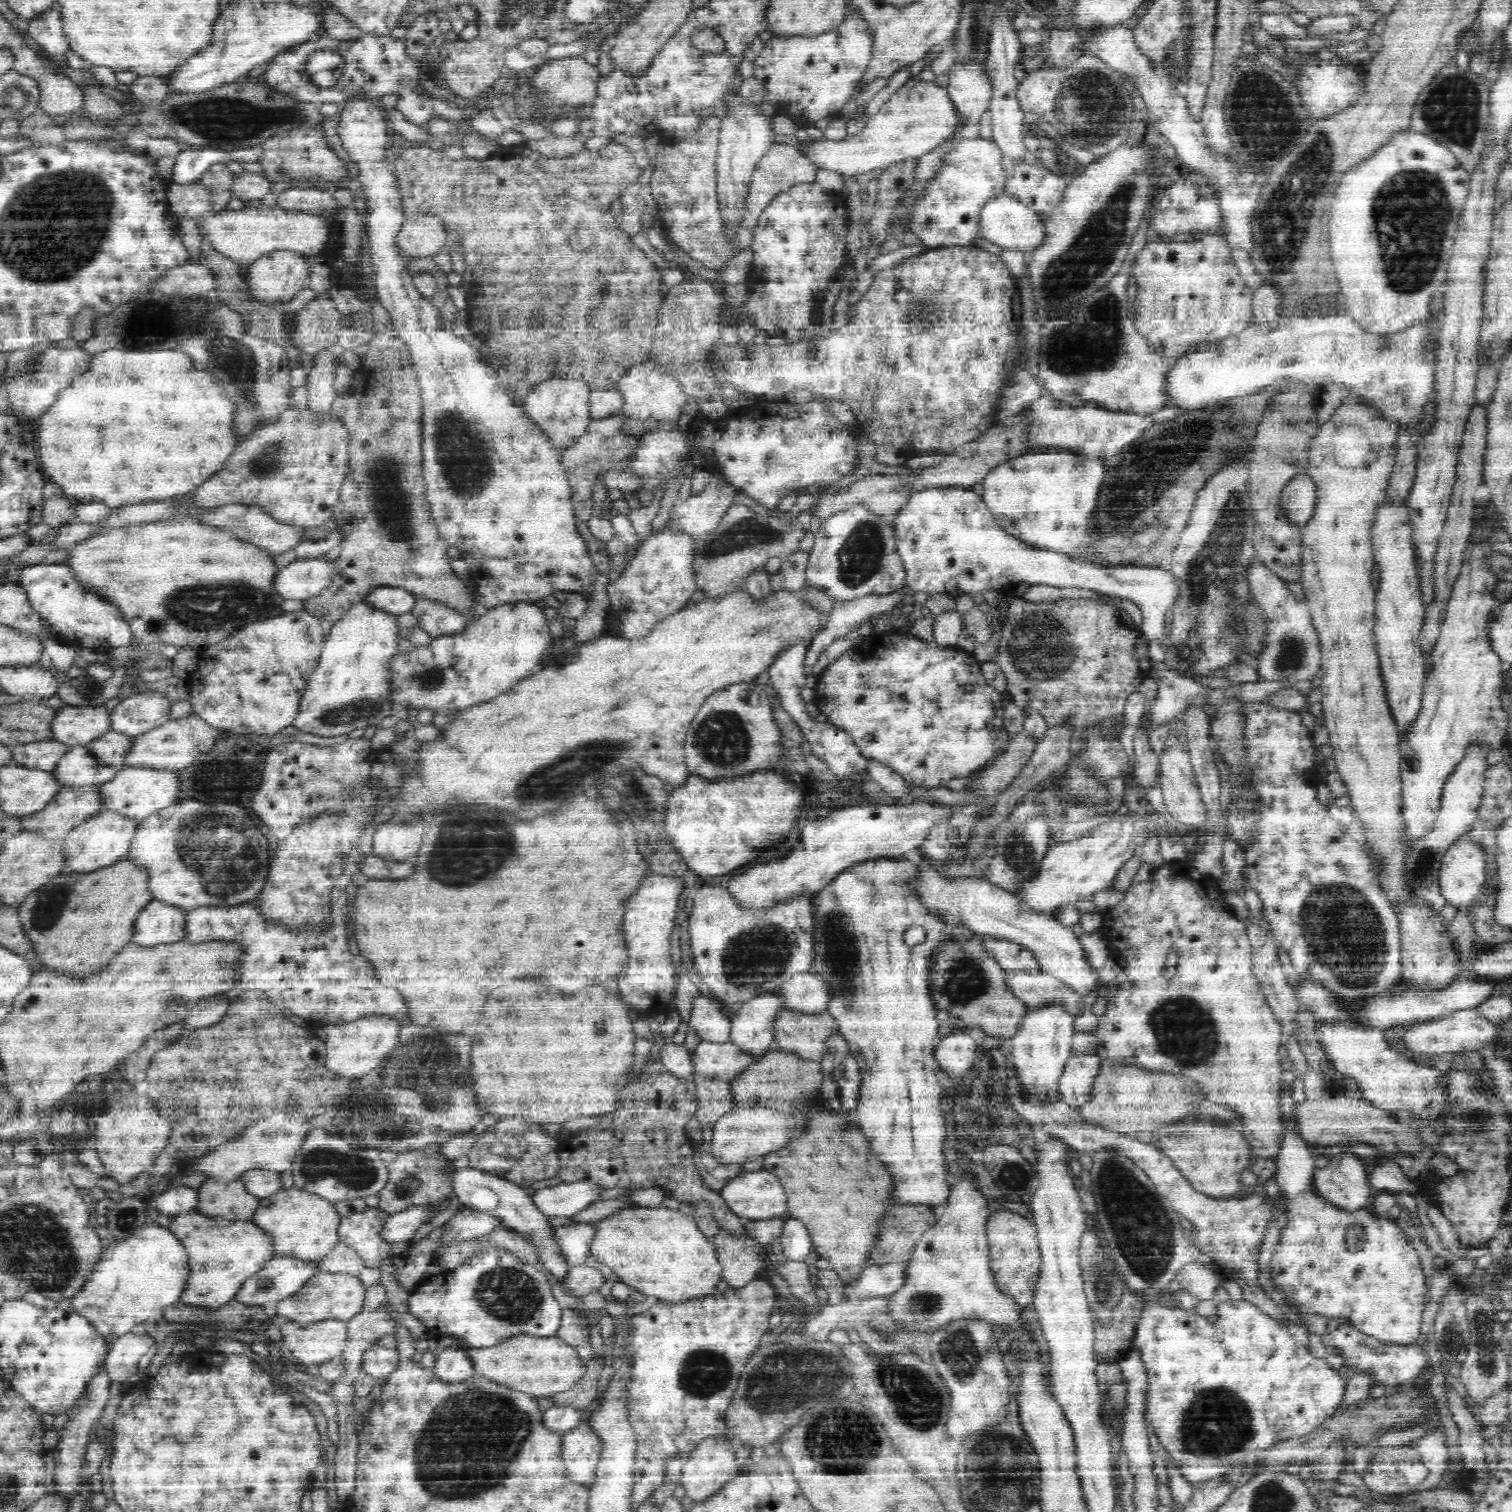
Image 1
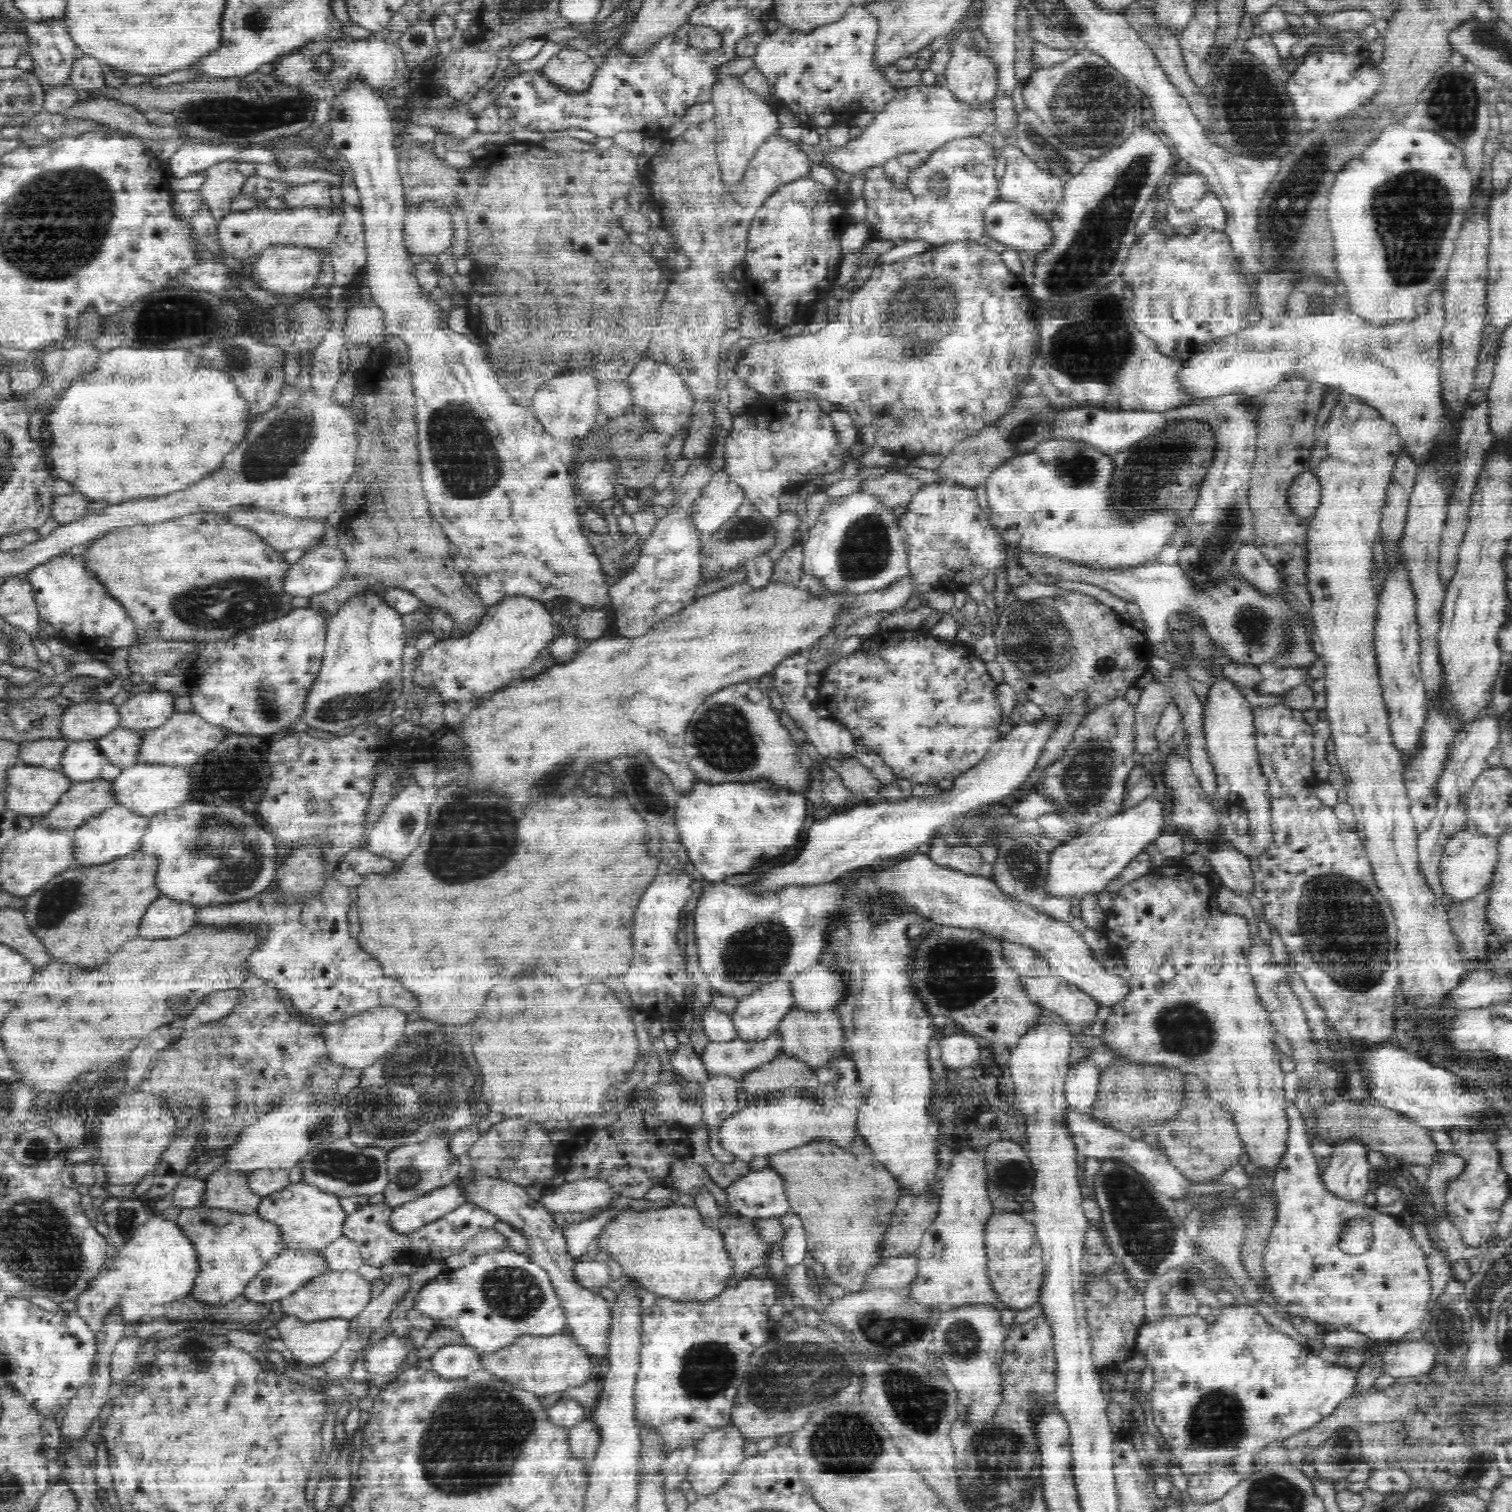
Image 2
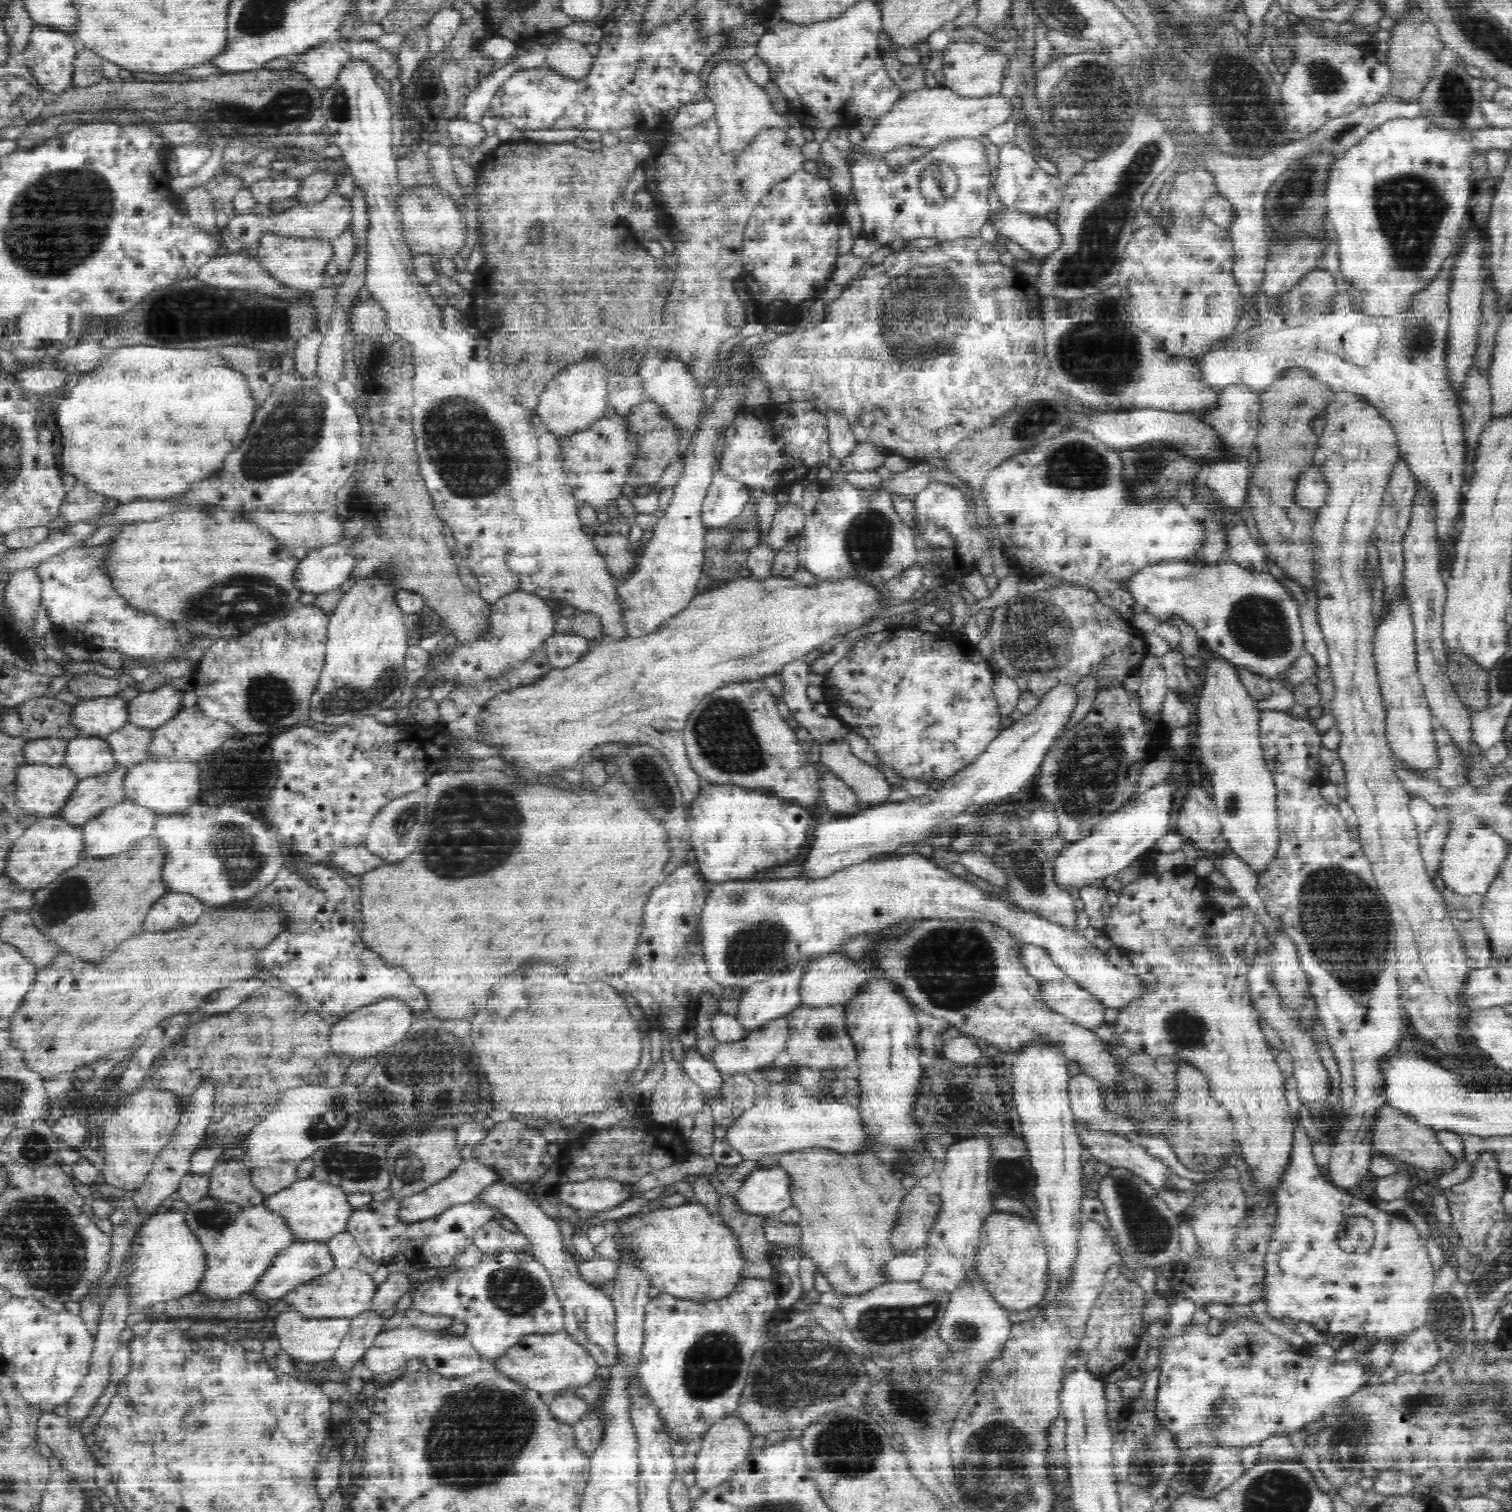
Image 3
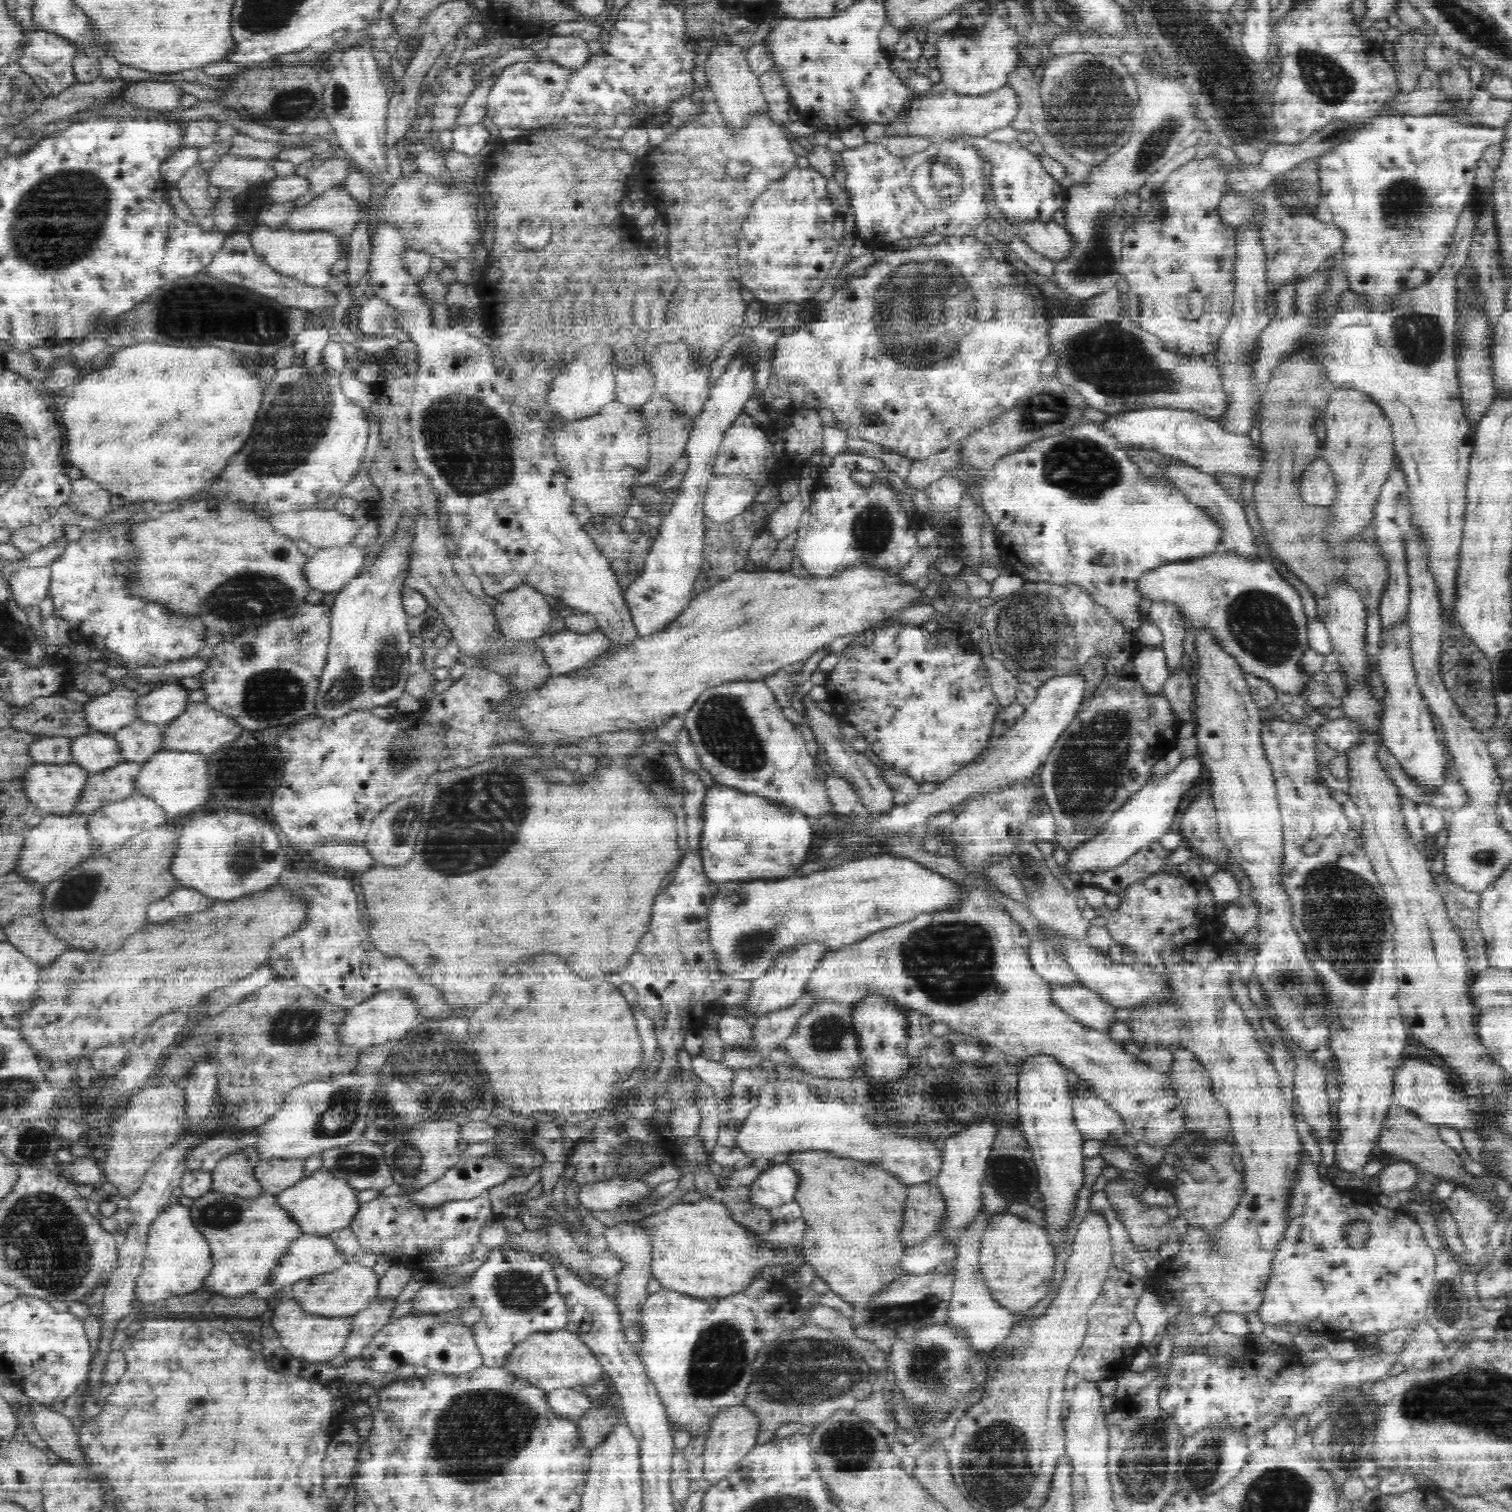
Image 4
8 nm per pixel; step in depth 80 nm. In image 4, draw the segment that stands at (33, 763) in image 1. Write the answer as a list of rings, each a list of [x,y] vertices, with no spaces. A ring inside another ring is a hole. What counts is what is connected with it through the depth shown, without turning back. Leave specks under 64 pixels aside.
[[[39,736],[29,746],[29,753],[40,764],[76,763],[71,749],[72,743],[73,739],[68,736]]]

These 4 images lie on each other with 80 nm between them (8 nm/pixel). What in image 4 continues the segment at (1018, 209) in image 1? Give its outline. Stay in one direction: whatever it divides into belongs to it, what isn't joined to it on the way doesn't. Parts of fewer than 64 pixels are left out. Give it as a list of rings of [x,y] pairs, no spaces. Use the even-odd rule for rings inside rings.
[[[1054,221],[1031,222],[1012,228],[1010,234],[1013,233],[1054,263],[1059,263],[1069,257],[1079,243],[1066,225],[1062,226]]]

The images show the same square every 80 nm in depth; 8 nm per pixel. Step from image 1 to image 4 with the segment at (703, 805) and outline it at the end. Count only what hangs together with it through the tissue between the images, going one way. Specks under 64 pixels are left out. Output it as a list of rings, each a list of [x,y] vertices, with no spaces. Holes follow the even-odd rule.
[[[722,786],[709,789],[705,807],[706,828],[700,853],[704,858],[703,870],[709,880],[720,883],[777,881],[796,877],[795,870],[802,868],[804,862],[808,862],[810,852],[814,848],[814,822],[801,812],[754,793]]]

